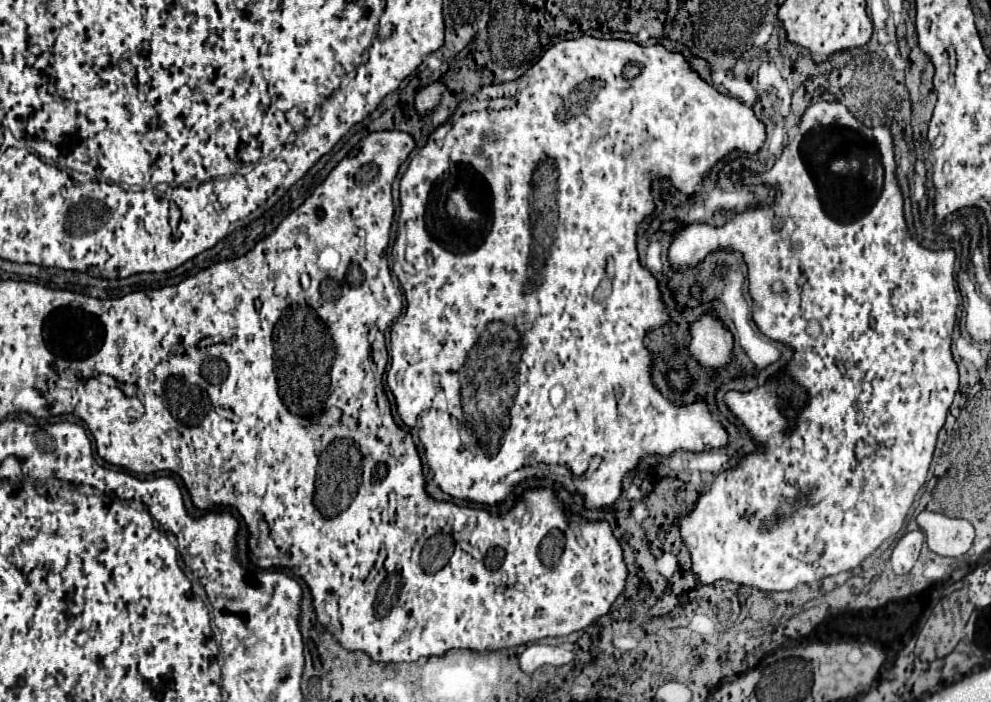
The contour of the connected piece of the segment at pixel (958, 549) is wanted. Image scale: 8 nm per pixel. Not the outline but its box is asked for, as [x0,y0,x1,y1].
[916,511,974,557]

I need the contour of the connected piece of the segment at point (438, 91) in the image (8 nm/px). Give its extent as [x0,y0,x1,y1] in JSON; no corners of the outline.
[414,81,446,117]

